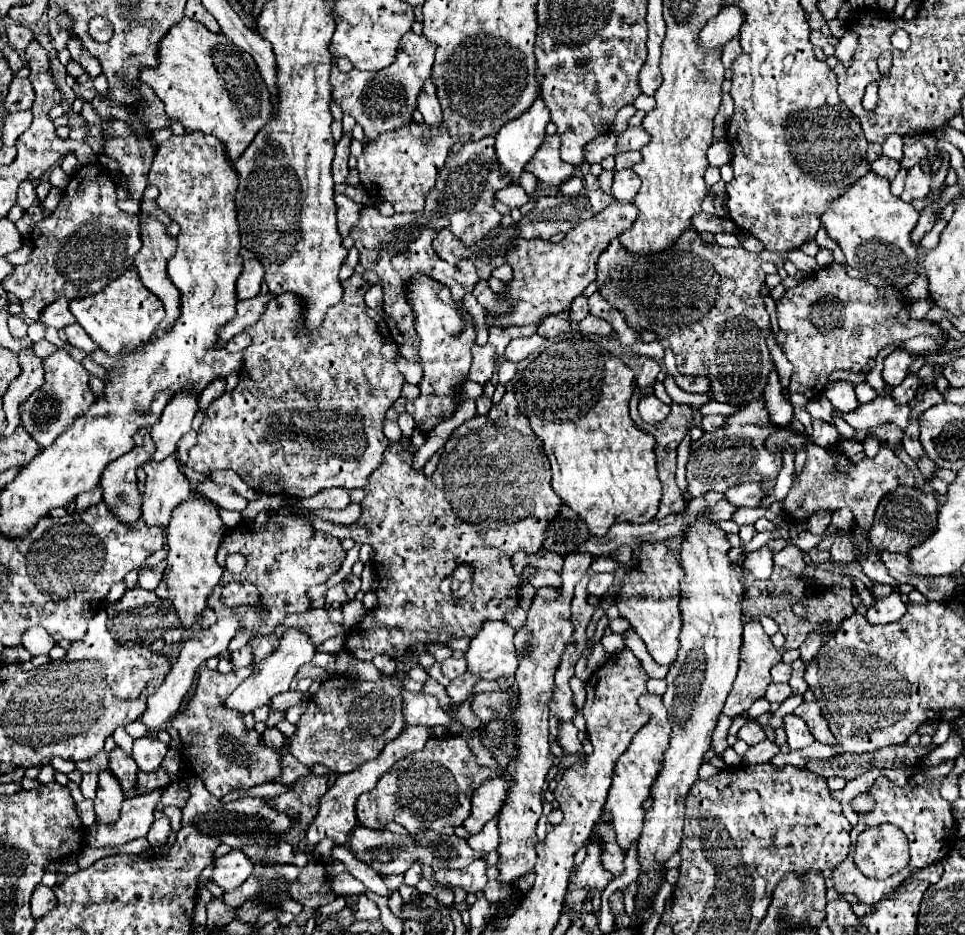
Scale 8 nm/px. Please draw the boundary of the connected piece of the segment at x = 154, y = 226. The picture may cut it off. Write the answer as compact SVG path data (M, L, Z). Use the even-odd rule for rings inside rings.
M140 215L140 219L142 219L142 249L134 257L134 265L138 269L138 275L144 283L144 287L148 291L152 291L164 303L164 309L166 309L166 319L158 325L154 335L146 341L146 343L150 343L150 341L154 341L154 337L162 337L162 333L166 329L170 329L170 325L174 325L174 321L178 321L178 313L180 313L178 301L180 301L180 297L178 297L178 289L174 289L174 285L172 285L172 281L166 273L166 265L168 265L170 257L176 253L176 239L170 239L166 227L162 223L158 223L156 219L144 217L144 215Z

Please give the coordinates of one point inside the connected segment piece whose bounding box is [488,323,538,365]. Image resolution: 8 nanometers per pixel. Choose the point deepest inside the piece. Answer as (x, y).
(499, 336)

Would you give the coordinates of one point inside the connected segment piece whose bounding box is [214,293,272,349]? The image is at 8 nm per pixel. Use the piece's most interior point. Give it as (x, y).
(248, 311)

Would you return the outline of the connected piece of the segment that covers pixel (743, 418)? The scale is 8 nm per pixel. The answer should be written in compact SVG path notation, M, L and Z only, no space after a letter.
M758 399L742 407L736 415L730 415L726 423L714 433L704 433L698 441L692 441L686 463L690 495L700 497L708 491L724 493L728 487L748 481L774 481L782 469L782 455L772 455L764 449L764 441L772 431L774 425L768 419L764 399Z

